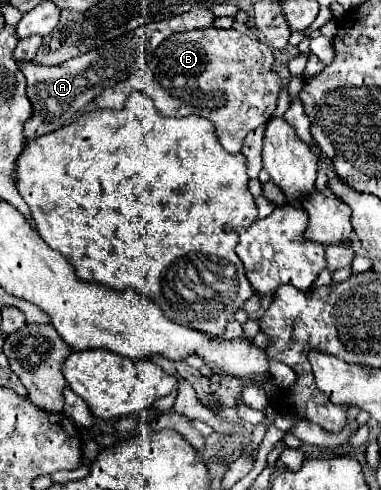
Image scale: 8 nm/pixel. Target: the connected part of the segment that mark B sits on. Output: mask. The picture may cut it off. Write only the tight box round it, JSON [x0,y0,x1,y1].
[96,28,280,152]

